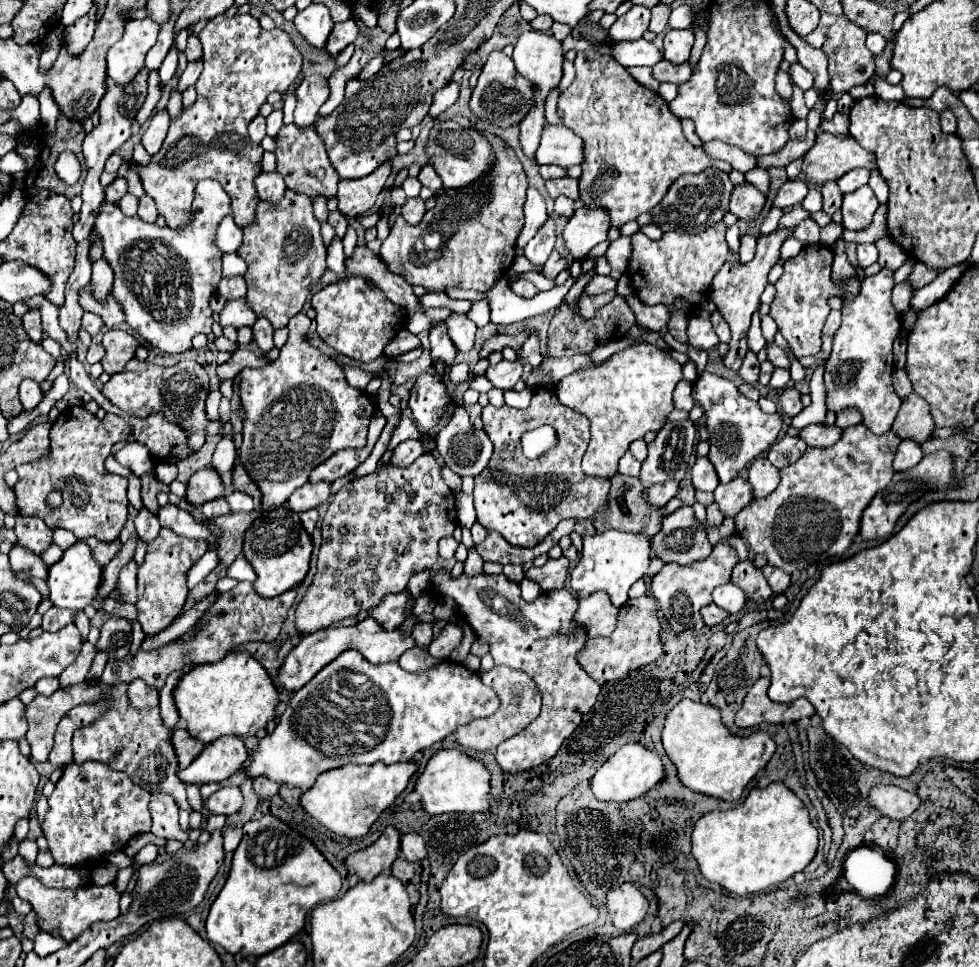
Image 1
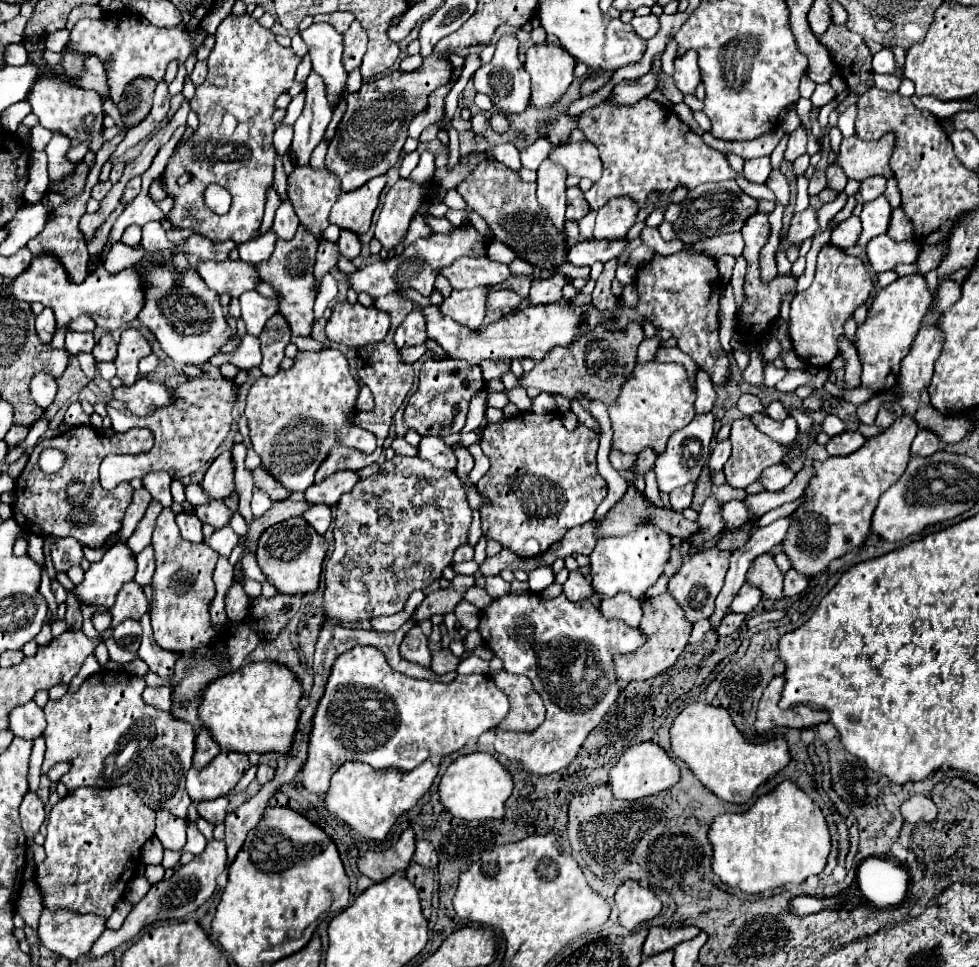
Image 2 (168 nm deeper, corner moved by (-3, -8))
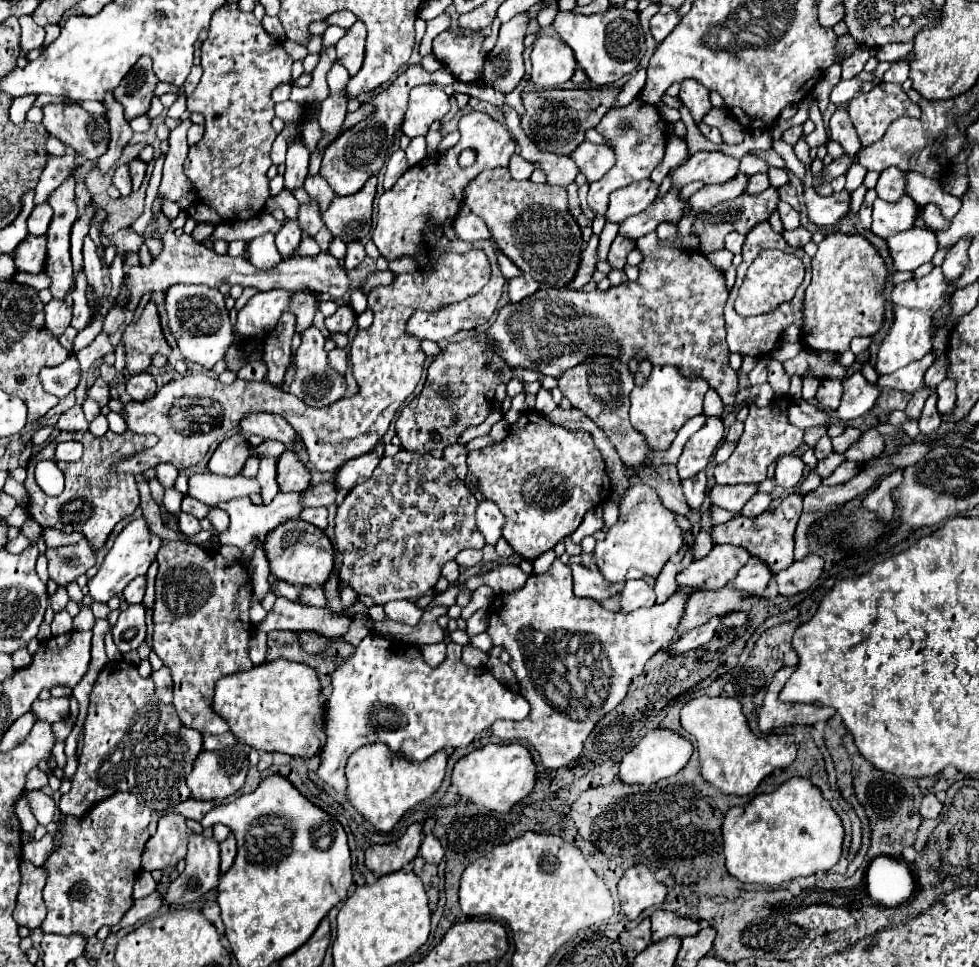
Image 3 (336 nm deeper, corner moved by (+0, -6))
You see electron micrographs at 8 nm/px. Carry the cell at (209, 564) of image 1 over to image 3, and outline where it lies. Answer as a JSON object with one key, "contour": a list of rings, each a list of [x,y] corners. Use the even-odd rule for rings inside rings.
{"contour":[[[277,494],[269,506],[253,504],[249,498],[229,500],[219,506],[231,518],[229,528],[219,534],[219,542],[233,544],[237,548],[245,548],[255,534],[265,536],[277,524],[297,518],[301,512],[299,494]]]}

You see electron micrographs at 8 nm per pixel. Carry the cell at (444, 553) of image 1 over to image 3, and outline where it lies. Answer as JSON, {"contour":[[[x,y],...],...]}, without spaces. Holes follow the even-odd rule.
{"contour":[[[461,550],[455,562],[459,566],[477,566],[481,562],[481,550]]]}

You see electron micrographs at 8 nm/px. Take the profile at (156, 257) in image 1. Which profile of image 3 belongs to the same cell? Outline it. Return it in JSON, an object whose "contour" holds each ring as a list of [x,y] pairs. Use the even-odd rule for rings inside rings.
{"contour":[[[175,284],[165,290],[167,324],[173,332],[179,352],[185,360],[201,364],[203,368],[213,368],[215,362],[225,358],[229,346],[233,344],[229,312],[225,308],[225,298],[217,288],[207,286],[187,286]]]}

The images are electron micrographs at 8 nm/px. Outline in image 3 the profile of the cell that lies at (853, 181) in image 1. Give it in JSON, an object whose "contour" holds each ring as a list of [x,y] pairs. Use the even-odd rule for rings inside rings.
{"contour":[[[891,166],[891,168],[885,168],[885,170],[881,172],[875,190],[877,190],[877,196],[879,196],[881,200],[897,202],[901,196],[905,196],[903,184],[905,184],[903,172],[897,170],[895,166]]]}

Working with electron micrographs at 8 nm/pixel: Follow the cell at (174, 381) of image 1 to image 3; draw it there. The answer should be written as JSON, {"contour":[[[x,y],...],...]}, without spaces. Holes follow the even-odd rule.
{"contour":[[[141,372],[141,374],[133,374],[129,376],[127,380],[127,394],[137,400],[137,402],[143,402],[143,400],[149,400],[153,398],[155,394],[155,382],[153,382],[153,376],[147,374],[147,372]]]}

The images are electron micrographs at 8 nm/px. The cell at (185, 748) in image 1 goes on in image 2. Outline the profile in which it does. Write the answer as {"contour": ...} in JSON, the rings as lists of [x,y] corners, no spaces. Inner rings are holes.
{"contour":[[[204,728],[204,730],[200,730],[200,734],[196,736],[196,754],[194,754],[194,766],[196,768],[204,768],[206,764],[210,764],[212,762],[212,758],[214,756],[218,756],[220,754],[220,746],[218,744],[214,744],[214,738],[212,738],[212,734]]]}

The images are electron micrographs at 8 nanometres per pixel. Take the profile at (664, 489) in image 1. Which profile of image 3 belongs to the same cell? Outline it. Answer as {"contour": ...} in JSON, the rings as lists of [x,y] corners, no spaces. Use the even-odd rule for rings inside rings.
{"contour":[[[705,472],[693,476],[693,478],[687,478],[687,480],[681,480],[681,486],[683,486],[683,496],[687,500],[687,504],[691,508],[699,508],[705,500],[705,490],[707,490],[707,478],[705,478]]]}

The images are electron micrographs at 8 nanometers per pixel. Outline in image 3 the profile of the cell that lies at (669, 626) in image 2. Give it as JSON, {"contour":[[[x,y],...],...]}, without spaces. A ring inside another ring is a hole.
{"contour":[[[731,584],[725,586],[725,590],[717,590],[717,592],[709,592],[709,594],[705,594],[705,592],[689,594],[689,598],[685,602],[685,612],[679,620],[675,636],[671,638],[671,644],[677,642],[689,630],[705,624],[713,614],[733,612],[733,608],[739,602],[743,602],[743,598],[741,598],[741,594],[733,594]]]}

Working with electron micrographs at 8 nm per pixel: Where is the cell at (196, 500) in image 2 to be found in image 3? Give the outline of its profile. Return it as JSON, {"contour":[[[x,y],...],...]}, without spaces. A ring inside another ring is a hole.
{"contour":[[[205,472],[205,474],[193,474],[189,478],[189,496],[205,502],[207,506],[217,506],[219,502],[229,502],[231,498],[249,496],[251,492],[259,492],[259,482],[255,478],[245,478],[243,474],[227,478],[227,476],[215,476],[215,474]]]}

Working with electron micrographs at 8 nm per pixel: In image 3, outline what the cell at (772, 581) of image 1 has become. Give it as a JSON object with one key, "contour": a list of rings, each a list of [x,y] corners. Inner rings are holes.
{"contour":[[[815,554],[805,556],[801,562],[793,562],[787,569],[775,576],[779,594],[794,596],[809,588],[823,572],[823,560]]]}

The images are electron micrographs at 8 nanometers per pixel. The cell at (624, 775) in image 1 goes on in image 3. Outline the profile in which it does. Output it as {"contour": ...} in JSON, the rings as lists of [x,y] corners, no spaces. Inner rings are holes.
{"contour":[[[651,730],[643,736],[643,740],[629,752],[623,756],[621,764],[619,764],[619,778],[625,784],[643,784],[643,786],[651,786],[663,778],[669,778],[673,774],[677,774],[691,758],[693,746],[691,742],[687,742],[685,738],[677,736],[671,730]]]}

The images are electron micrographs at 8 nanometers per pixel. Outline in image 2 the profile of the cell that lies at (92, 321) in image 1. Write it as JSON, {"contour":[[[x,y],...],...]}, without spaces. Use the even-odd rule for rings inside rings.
{"contour":[[[68,332],[66,334],[66,350],[70,354],[80,354],[80,352],[92,352],[94,348],[94,336],[92,332]]]}

